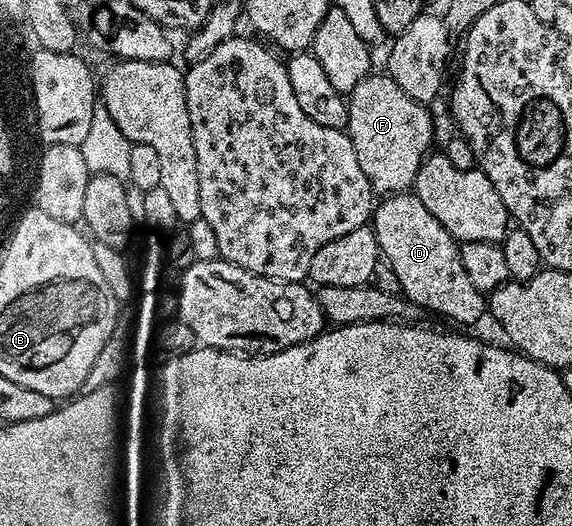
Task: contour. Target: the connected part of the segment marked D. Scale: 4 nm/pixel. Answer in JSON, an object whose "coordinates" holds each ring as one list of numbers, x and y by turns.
{"coordinates":[[404,191,402,193,392,193,384,196,383,201,374,206,373,209,373,228,379,252,384,262,391,264,391,273,395,276,397,284,403,288,403,293,415,305,420,305,423,309,428,309,431,313,440,313,443,317,448,317,451,321,456,321,456,326,467,327,463,325,475,325,482,319,483,313,488,312,488,298,469,279,469,274,465,272,465,266,461,264,461,255,459,254,460,242,433,219,433,215,425,208,425,203,416,197,414,192]]}

